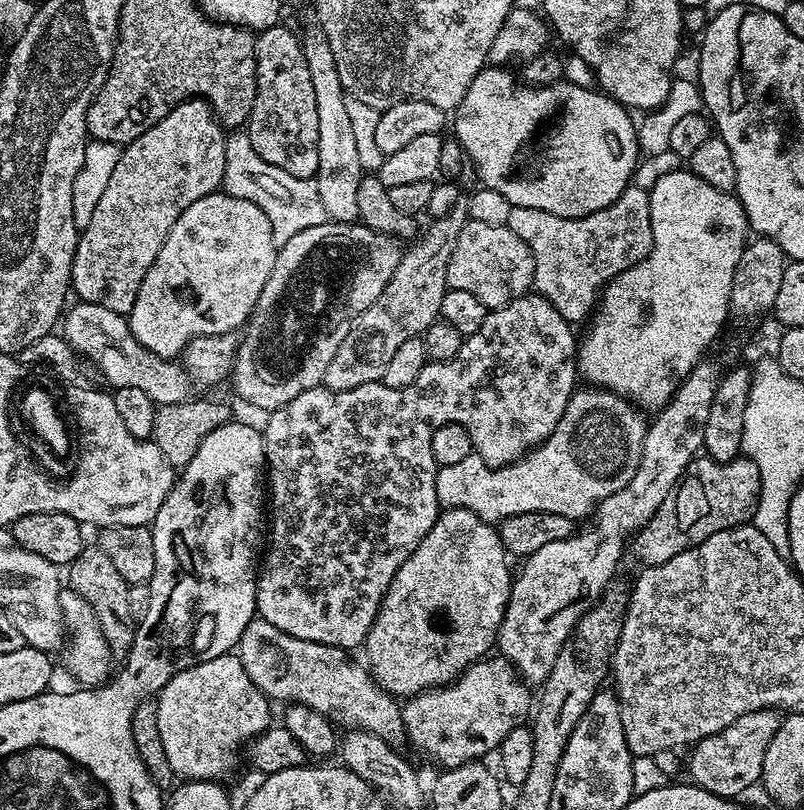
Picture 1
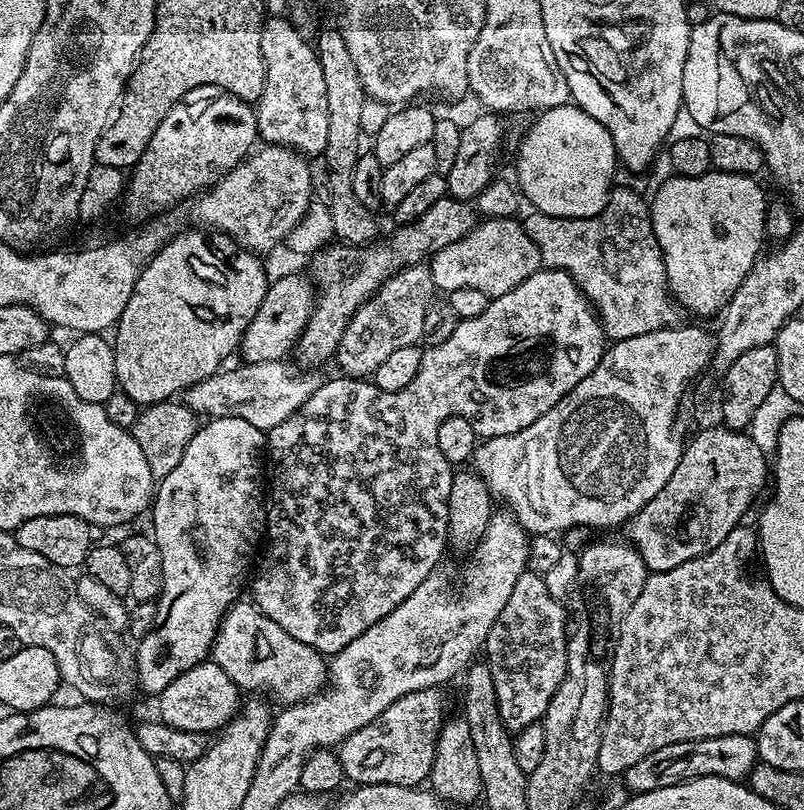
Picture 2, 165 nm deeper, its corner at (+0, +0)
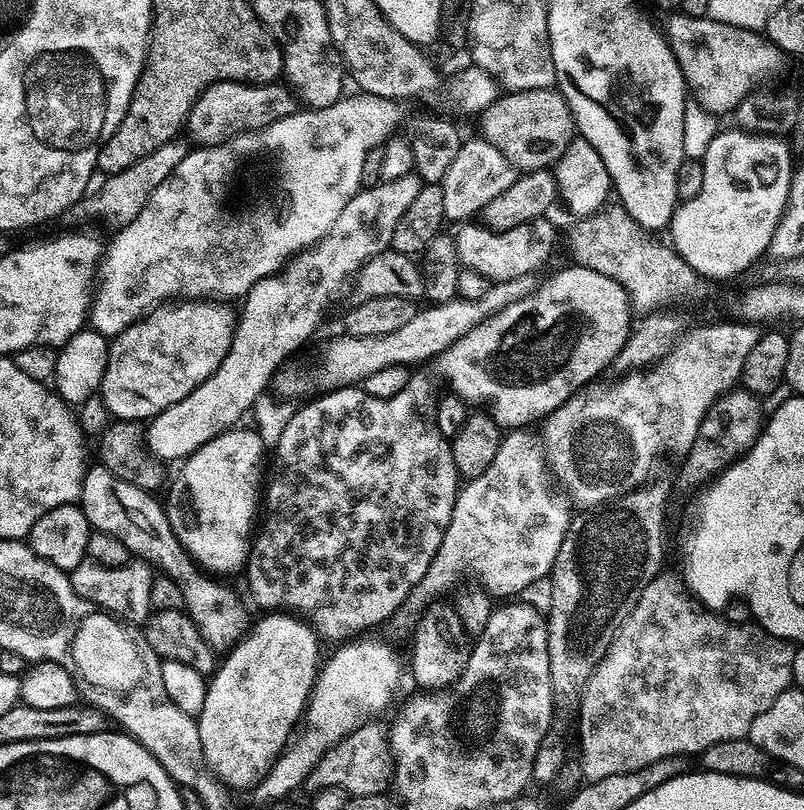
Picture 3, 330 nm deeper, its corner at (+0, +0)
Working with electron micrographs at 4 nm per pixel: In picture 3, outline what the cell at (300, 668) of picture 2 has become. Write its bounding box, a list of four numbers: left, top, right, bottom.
[78,464,250,654]

